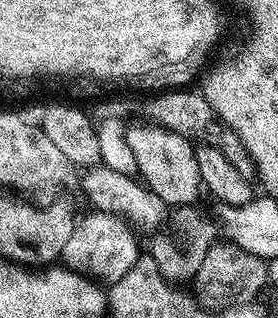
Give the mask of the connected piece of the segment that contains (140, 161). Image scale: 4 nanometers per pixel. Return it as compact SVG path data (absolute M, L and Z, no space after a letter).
M139 124L129 128L126 139L135 157L137 174L146 187L161 197L162 201L171 208L193 206L204 189L198 168L198 152L195 144L180 137L179 134L154 124Z

